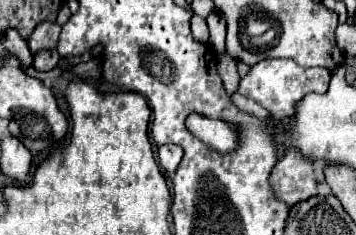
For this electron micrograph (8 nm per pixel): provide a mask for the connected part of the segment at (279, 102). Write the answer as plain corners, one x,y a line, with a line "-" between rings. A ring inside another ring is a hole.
264,59
264,61
256,63
250,69
250,73
240,81
238,93
254,99
262,107
266,107
272,115
276,115
278,119
292,119
292,115
296,113
298,99
302,99
306,93
328,91
328,83
330,83
330,71
326,71
324,67
302,69
300,65
296,65
290,59

